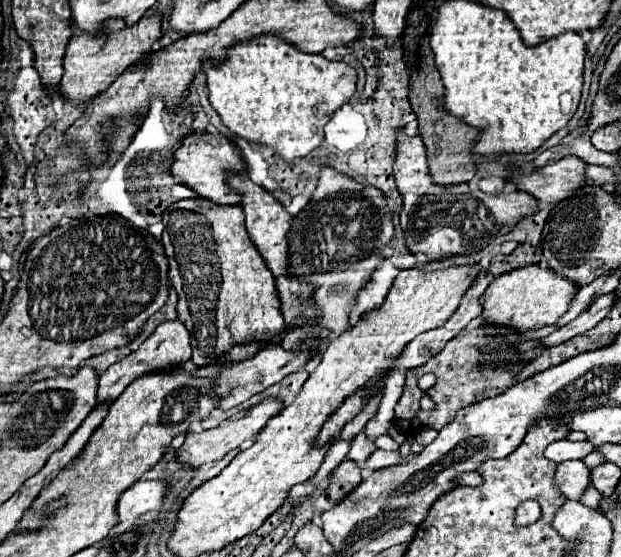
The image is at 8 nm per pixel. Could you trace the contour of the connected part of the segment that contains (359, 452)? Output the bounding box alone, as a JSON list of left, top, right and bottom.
[347,433,377,467]

